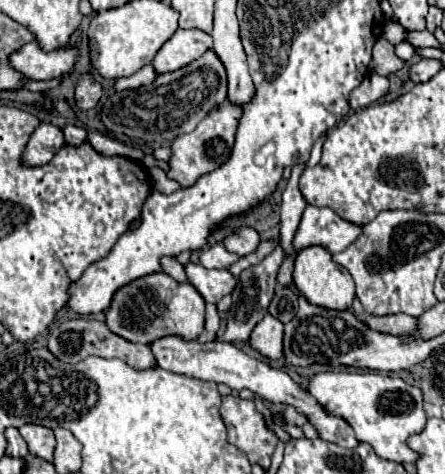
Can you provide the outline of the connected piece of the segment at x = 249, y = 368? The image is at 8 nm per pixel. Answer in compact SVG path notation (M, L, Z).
M166 336L166 338L160 338L160 340L152 342L150 350L154 352L158 366L168 370L168 372L178 372L178 374L186 374L186 376L200 378L200 380L210 380L210 382L224 382L234 390L248 388L256 396L260 396L262 400L268 400L268 402L274 402L274 404L294 406L296 412L300 412L300 414L304 414L304 418L308 418L308 422L316 428L316 432L322 440L334 442L334 444L344 446L344 448L356 448L358 446L354 430L352 430L352 426L348 426L348 422L344 422L342 418L336 418L334 414L328 414L328 410L324 410L324 406L320 406L308 394L308 390L302 388L300 384L296 384L284 370L270 368L266 362L244 354L240 348L236 348L230 342L200 344L196 340L186 342L180 336Z

